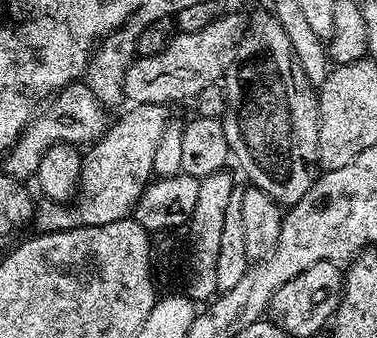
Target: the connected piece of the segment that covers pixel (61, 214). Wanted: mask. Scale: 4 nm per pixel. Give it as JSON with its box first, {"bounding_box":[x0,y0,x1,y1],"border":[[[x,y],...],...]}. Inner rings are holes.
{"bounding_box":[32,103,172,232],"border":[[[140,103],[129,109],[131,111],[123,110],[123,115],[107,126],[106,134],[85,152],[82,176],[76,192],[78,203],[67,205],[42,201],[37,204],[32,223],[38,226],[35,228],[39,232],[108,225],[112,221],[127,218],[133,212],[140,193],[144,193],[146,184],[151,182],[154,175],[153,157],[156,147],[161,143],[161,137],[172,117],[166,112],[169,110],[160,103]]]}

